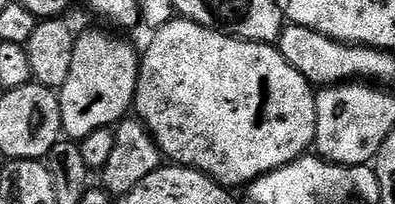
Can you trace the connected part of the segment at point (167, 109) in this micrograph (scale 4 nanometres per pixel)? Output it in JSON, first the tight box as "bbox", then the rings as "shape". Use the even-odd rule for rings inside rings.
{"bbox":[133,16,317,188],"shape":[[[180,16],[174,17],[172,21],[163,24],[158,30],[152,31],[149,47],[145,54],[140,55],[139,69],[137,71],[137,91],[133,97],[133,110],[139,121],[149,129],[150,136],[155,140],[157,147],[161,149],[162,155],[170,163],[178,166],[188,166],[190,170],[198,170],[201,174],[206,174],[213,181],[218,182],[226,188],[244,188],[250,182],[254,182],[259,176],[267,172],[277,170],[285,166],[288,162],[293,162],[306,153],[305,149],[313,146],[315,136],[315,100],[317,99],[314,87],[307,79],[295,72],[291,64],[281,55],[276,45],[268,42],[246,42],[244,38],[235,38],[231,34],[226,34],[220,30],[203,28],[191,20]]]}

